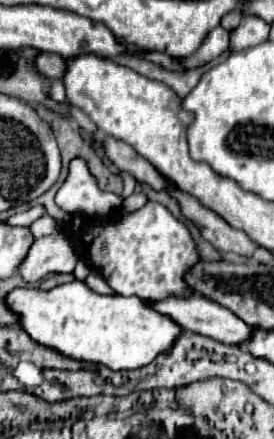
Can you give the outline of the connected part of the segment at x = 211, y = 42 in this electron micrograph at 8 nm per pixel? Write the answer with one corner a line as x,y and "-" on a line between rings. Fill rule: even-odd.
216,26
214,30
208,32
206,40
200,44
200,48
188,56
188,58
176,58
184,68
196,68
196,66
202,66
206,62
212,62
214,58
218,58
230,44
230,32
224,30
222,26

